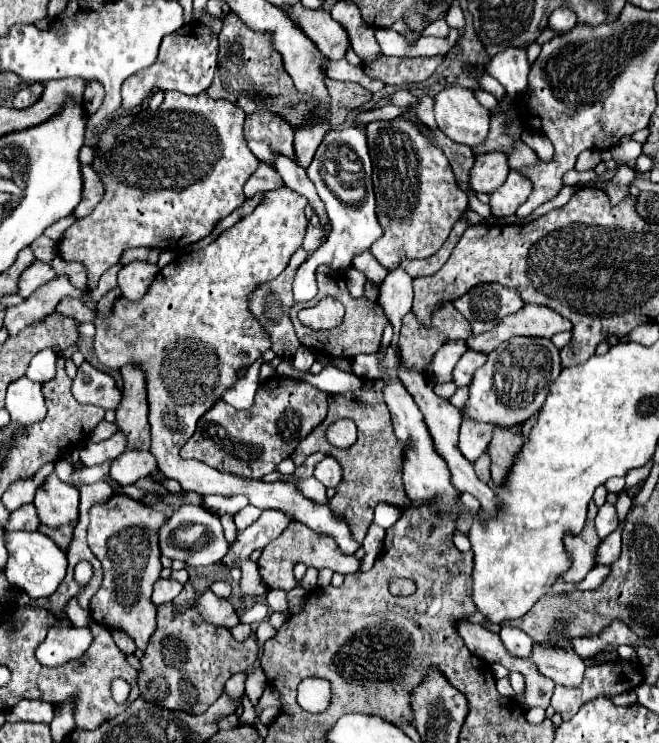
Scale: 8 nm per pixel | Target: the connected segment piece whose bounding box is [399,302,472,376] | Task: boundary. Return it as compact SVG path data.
M442 302L440 306L434 308L430 326L422 326L422 324L418 322L418 318L416 318L416 316L412 314L412 310L410 310L402 319L399 337L401 360L408 370L414 368L414 370L418 370L420 374L426 376L426 374L428 374L426 370L428 370L428 366L430 366L434 354L438 352L438 348L440 348L444 342L448 342L448 340L460 340L460 338L466 340L466 338L470 338L470 336L472 336L472 328L468 326L468 320L454 308L452 302Z

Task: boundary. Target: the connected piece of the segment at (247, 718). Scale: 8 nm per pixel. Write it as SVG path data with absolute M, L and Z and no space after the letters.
M245 693L242 696L241 703L242 706L244 706L244 712L242 712L242 716L239 717L239 721L244 722L244 724L252 724L254 718L256 718L256 714L254 714L254 706L252 706L252 702L250 702Z

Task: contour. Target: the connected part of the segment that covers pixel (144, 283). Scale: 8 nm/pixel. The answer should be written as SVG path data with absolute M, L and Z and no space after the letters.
M142 260L130 262L118 272L118 286L122 290L122 296L128 300L140 300L148 292L148 286L154 282L158 272L160 268L156 264Z

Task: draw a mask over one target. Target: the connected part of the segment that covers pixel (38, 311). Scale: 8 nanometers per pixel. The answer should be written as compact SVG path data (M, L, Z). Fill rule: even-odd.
M56 276L54 280L42 284L36 292L32 292L30 298L26 298L22 304L18 306L10 306L6 310L6 318L4 318L4 328L8 328L10 336L18 334L20 330L24 330L26 326L30 326L36 320L42 320L44 316L52 314L54 308L58 306L58 302L66 296L78 298L80 302L88 300L86 292L78 290L76 286L70 284L68 276Z

